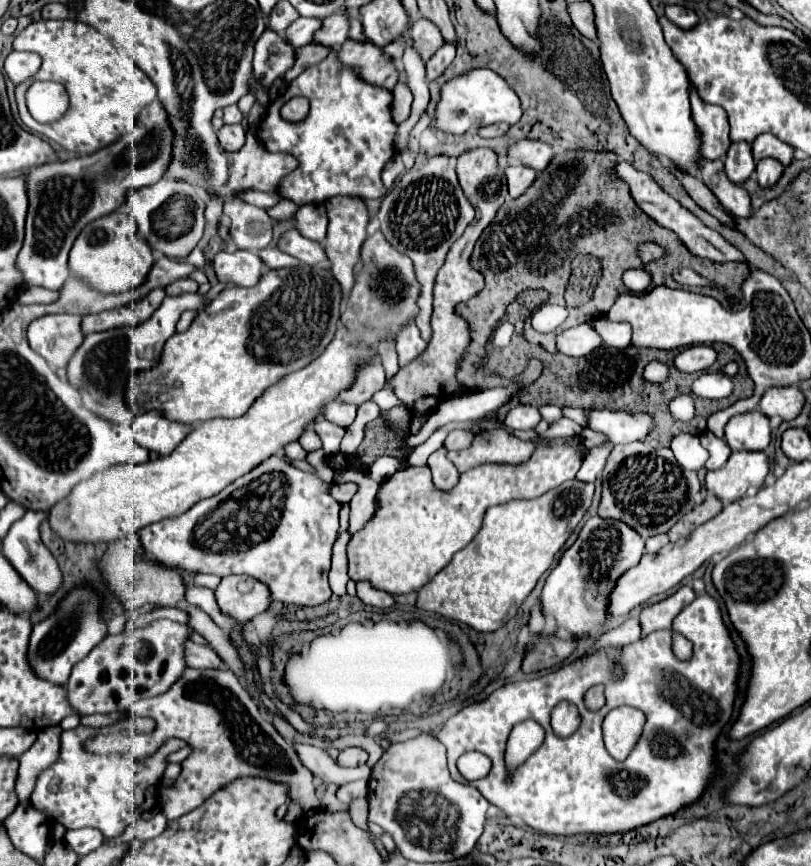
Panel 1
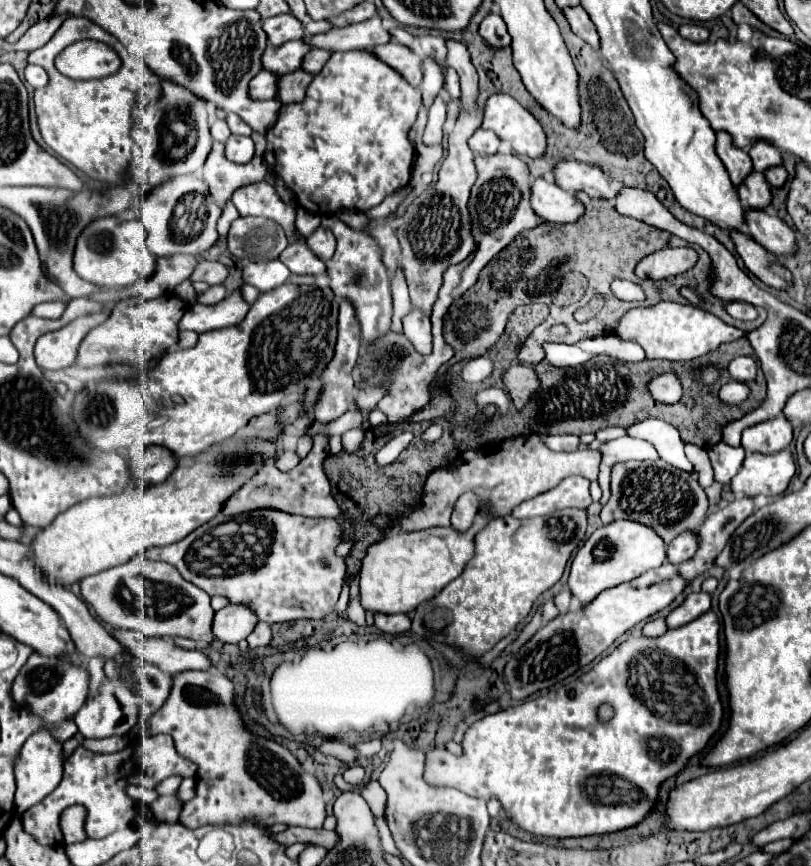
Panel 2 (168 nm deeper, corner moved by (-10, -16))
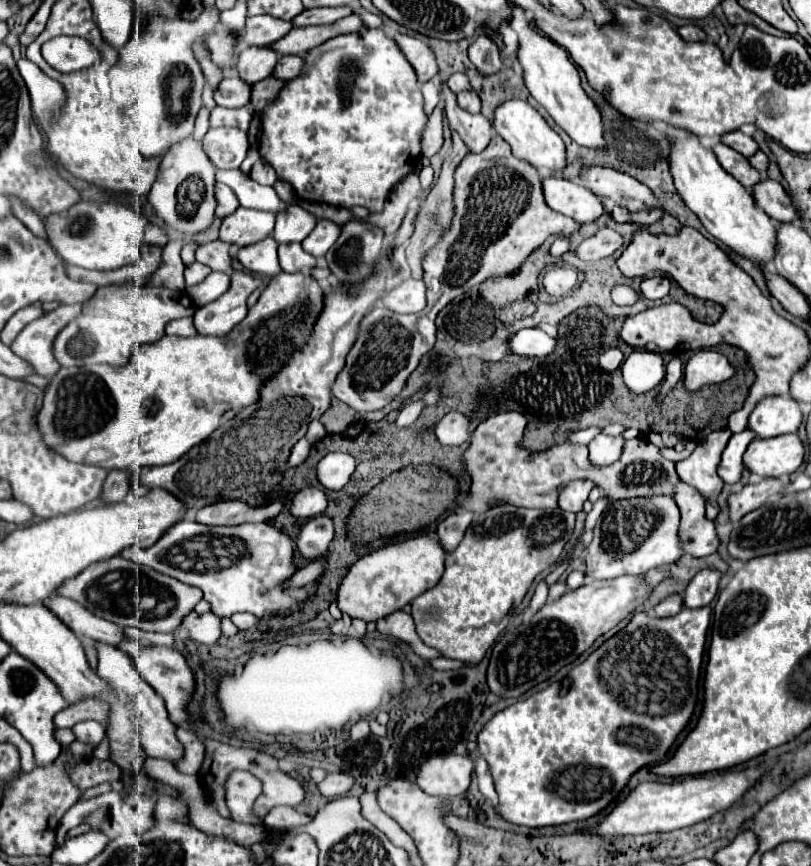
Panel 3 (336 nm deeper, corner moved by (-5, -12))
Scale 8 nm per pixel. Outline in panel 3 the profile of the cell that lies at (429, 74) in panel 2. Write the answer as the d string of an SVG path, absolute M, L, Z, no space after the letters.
M430 80L430 82L422 84L422 96L424 96L424 102L426 102L426 114L432 114L432 110L440 102L440 86L438 86L438 82Z

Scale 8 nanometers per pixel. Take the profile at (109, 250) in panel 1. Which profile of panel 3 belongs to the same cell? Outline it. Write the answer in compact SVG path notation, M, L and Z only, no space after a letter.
M80 200L70 210L60 214L50 214L46 220L48 242L56 254L70 266L80 266L88 270L116 270L138 260L138 248L144 240L144 220L142 216L114 202L84 202Z

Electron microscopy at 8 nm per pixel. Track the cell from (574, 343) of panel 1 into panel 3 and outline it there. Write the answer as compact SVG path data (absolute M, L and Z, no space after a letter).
M522 328L508 342L508 350L518 356L548 356L554 352L554 348L554 338L538 328Z

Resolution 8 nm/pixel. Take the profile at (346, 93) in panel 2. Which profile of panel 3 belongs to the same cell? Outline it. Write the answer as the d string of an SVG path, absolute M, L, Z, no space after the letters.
M362 26L358 32L350 32L346 36L336 36L330 38L328 42L320 44L318 48L312 48L310 52L304 54L304 66L300 76L294 80L286 82L282 90L278 92L276 100L262 110L262 140L260 140L260 156L276 170L278 180L290 182L298 194L298 198L308 200L308 202L326 202L332 206L342 206L342 208L352 208L352 206L364 206L370 212L382 212L384 202L390 194L390 190L410 174L414 168L414 160L420 156L420 142L422 142L422 132L426 128L426 112L424 112L424 98L420 94L420 82L418 76L412 68L412 64L402 56L402 50L382 28L366 28Z

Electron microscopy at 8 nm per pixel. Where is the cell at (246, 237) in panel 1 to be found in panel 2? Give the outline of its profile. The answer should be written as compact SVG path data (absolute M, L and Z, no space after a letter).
M237 218L227 236L229 252L245 262L275 260L287 246L285 232L267 218Z

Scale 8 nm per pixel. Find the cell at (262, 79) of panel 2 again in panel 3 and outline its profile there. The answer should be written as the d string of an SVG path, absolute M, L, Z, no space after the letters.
M224 68L223 78L214 92L214 102L224 108L240 108L250 102L250 84L244 84L236 69Z

